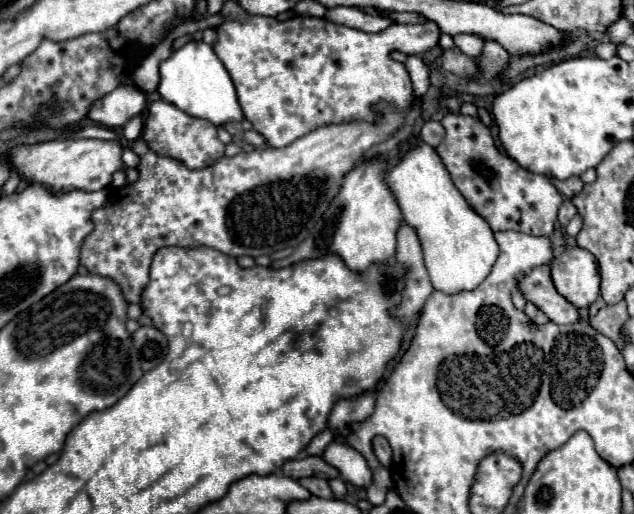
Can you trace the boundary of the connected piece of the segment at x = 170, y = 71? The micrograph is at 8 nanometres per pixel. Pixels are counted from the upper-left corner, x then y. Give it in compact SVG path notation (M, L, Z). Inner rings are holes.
M202 40L186 42L182 48L174 50L168 60L164 60L160 64L158 92L166 102L178 106L180 110L184 110L196 118L210 120L214 126L222 126L230 120L240 122L244 118L228 70L218 60L212 46L208 46Z

